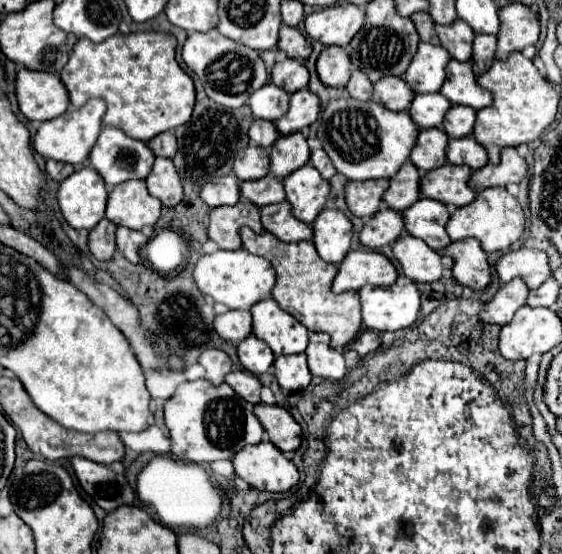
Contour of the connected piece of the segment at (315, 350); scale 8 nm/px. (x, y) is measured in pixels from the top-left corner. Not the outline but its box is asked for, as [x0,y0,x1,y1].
[305,332,347,380]

